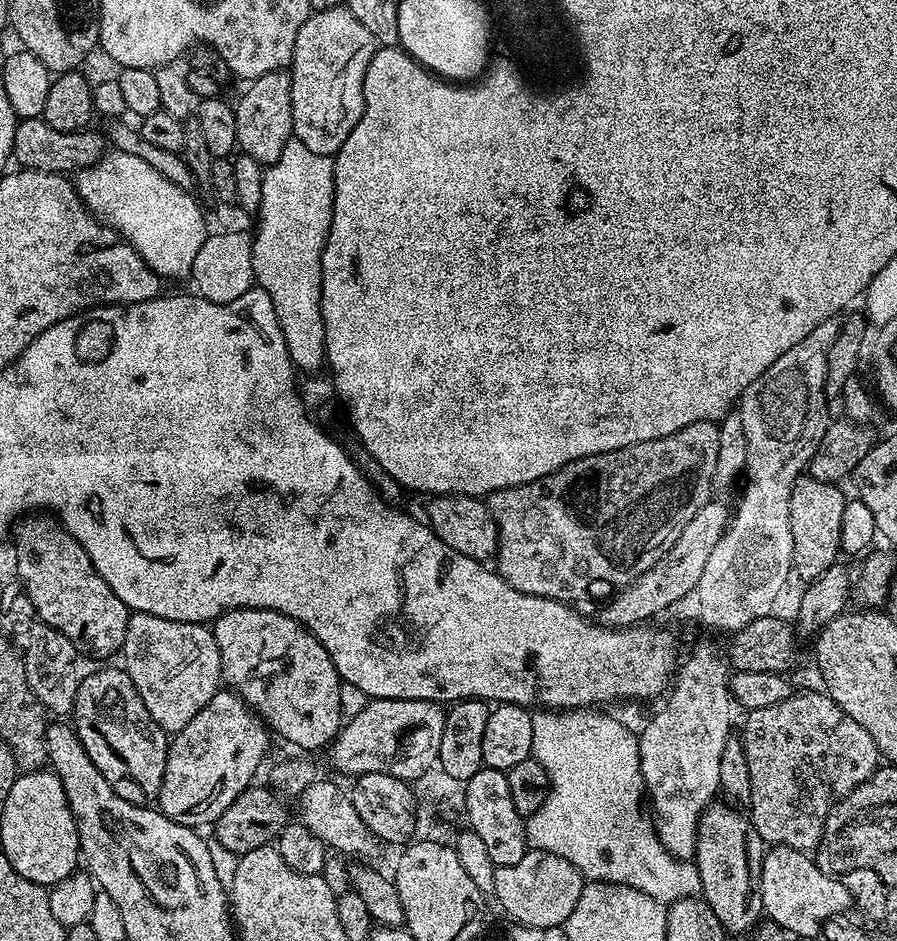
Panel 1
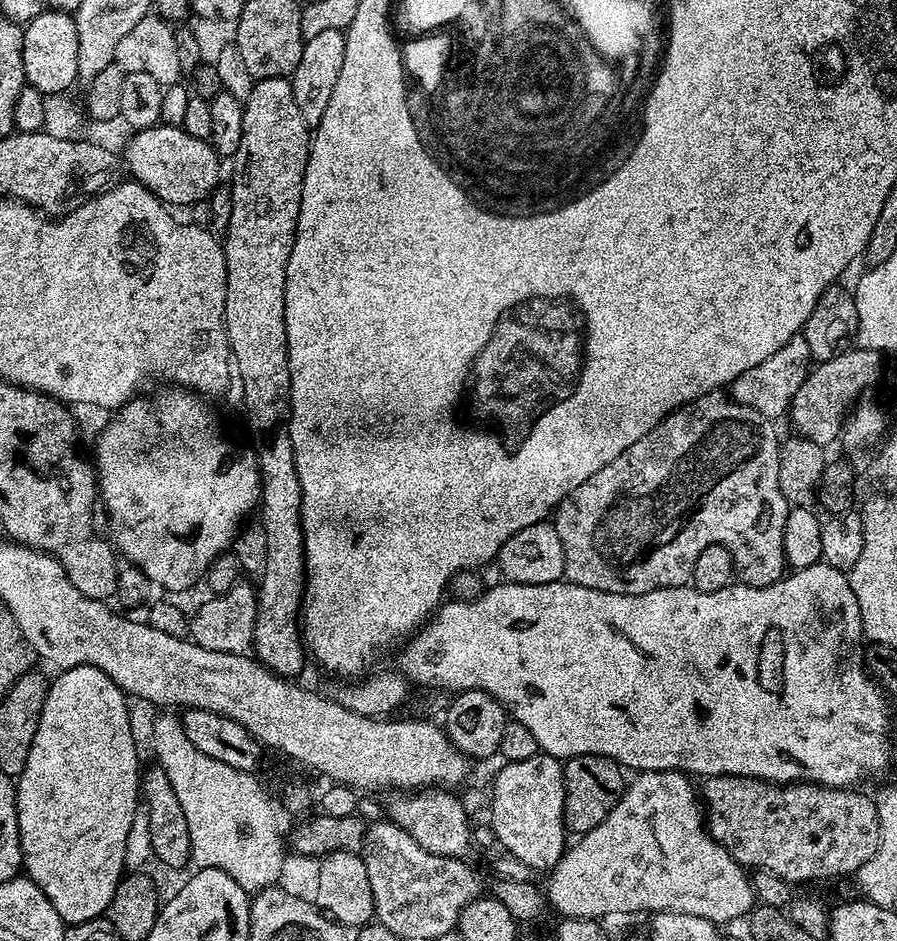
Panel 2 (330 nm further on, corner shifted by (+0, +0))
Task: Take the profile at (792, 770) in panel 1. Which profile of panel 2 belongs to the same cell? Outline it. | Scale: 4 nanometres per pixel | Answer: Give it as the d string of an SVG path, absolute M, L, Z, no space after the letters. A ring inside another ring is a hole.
M709 776L702 784L702 800L706 805L706 827L713 838L727 850L738 863L745 869L755 870L765 868L774 874L778 874L785 882L793 886L799 884L812 884L815 880L832 880L835 876L851 877L862 866L862 862L870 862L878 850L880 841L880 823L878 822L878 810L876 800L873 797L863 796L852 788L827 788L824 784L815 782L793 782L791 784L774 784L767 780L755 780L749 776Z

